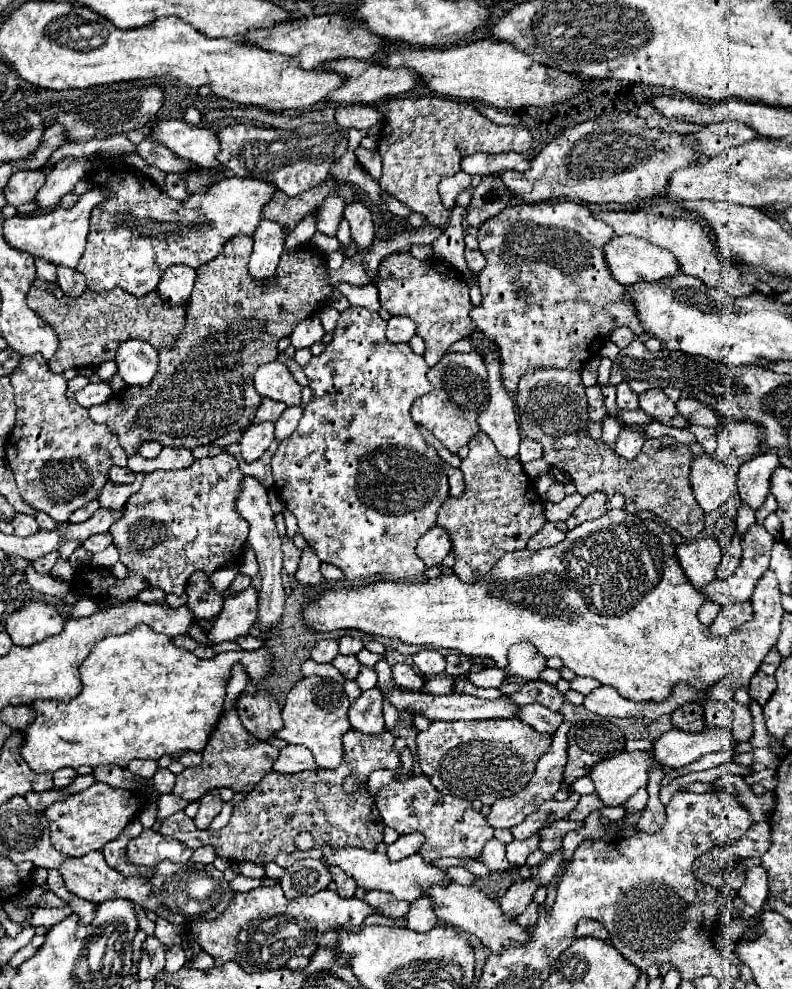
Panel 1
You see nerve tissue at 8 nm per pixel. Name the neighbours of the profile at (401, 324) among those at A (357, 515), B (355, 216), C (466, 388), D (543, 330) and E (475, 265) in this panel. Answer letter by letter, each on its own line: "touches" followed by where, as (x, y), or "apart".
A: touches (389, 340)
B: apart
C: apart
D: apart
E: apart

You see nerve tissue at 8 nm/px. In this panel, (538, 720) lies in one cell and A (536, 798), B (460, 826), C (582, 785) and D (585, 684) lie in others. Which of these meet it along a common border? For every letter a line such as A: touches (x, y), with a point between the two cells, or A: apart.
A: touches (557, 728)
B: apart
C: apart
D: apart

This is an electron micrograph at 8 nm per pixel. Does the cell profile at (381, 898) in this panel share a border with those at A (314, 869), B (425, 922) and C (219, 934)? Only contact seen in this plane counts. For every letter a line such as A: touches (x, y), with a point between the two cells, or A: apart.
A: apart
B: touches (407, 910)
C: touches (369, 905)

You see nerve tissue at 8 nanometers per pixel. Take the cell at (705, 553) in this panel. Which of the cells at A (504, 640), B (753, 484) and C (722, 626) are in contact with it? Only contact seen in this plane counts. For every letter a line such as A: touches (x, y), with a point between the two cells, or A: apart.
A: touches (683, 570)
B: apart
C: apart

